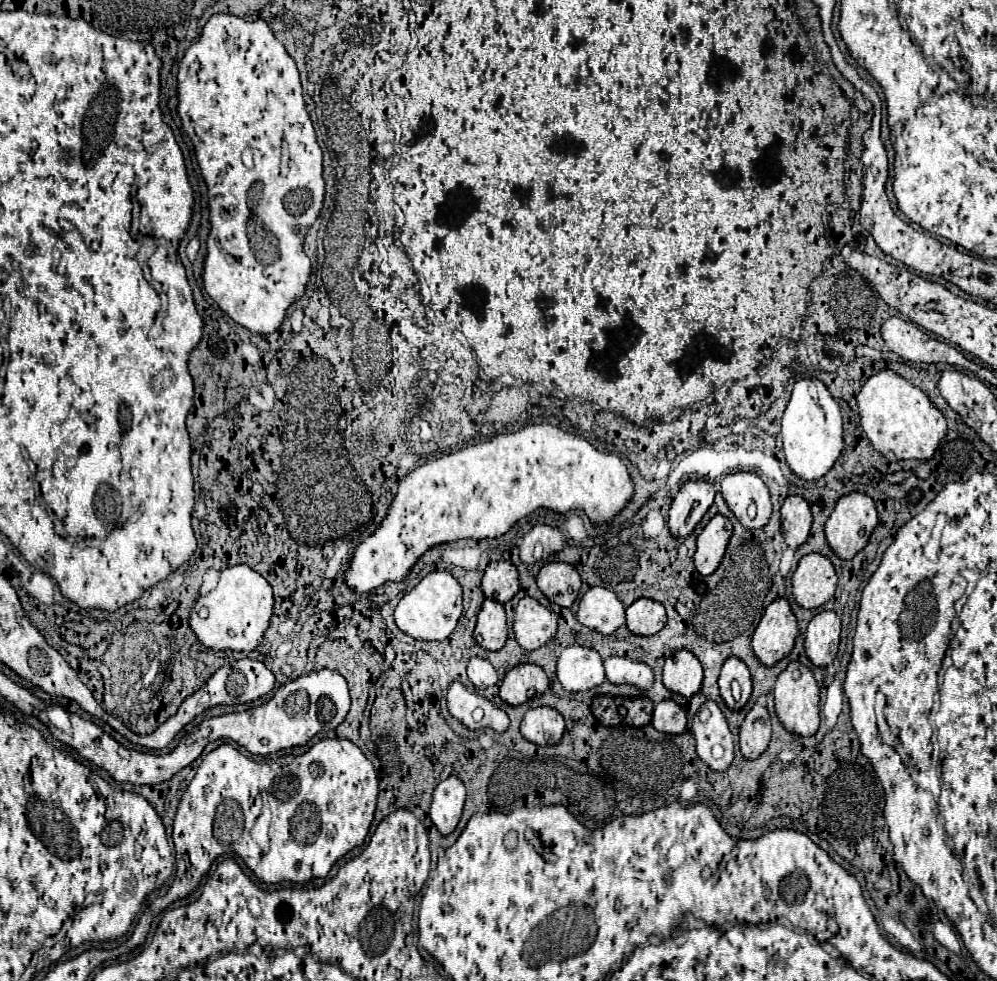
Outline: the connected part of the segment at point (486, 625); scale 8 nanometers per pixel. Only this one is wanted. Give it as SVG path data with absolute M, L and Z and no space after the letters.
M485 599L477 617L475 641L479 647L487 651L499 651L507 639L507 623L505 609L499 601Z

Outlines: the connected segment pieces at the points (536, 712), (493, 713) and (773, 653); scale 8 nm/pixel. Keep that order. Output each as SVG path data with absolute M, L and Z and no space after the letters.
M535 707L529 709L521 723L521 735L539 745L557 745L565 733L565 721L557 709L551 707Z
M451 683L447 691L447 707L449 713L467 729L491 727L493 731L505 731L509 727L505 711L495 707L485 697L467 691L461 683Z
M787 599L773 601L753 633L753 651L765 667L773 667L787 657L795 645L797 621Z

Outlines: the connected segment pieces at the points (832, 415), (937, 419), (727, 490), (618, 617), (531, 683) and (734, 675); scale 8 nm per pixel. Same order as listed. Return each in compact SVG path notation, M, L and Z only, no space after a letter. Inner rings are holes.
M801 379L795 383L781 419L781 433L787 465L797 477L805 481L817 481L833 467L843 451L841 409L819 379Z
M885 369L867 379L857 395L859 423L871 441L873 449L881 455L895 455L897 459L923 459L935 457L939 441L947 435L947 421L927 395L913 387L903 377Z
M731 473L723 477L721 493L743 527L763 529L769 523L769 489L755 473Z
M591 587L579 603L577 619L601 635L613 635L625 623L625 607L613 591Z
M519 665L513 667L501 687L499 687L499 697L507 703L507 705L521 705L525 703L529 697L529 689L535 687L537 695L543 695L549 689L549 679L545 675L545 671L537 665Z
M731 657L731 659L725 661L721 675L719 675L719 691L721 691L725 705L731 711L741 711L745 707L745 703L751 695L751 677L749 677L747 665L741 659ZM731 681L739 681L739 685L741 685L741 699L739 701L735 701L731 697Z

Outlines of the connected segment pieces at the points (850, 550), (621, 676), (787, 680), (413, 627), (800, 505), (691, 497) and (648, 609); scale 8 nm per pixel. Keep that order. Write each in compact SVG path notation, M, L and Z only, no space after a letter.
M849 493L837 501L837 507L833 509L831 517L827 519L825 539L839 559L849 561L867 545L869 535L875 527L877 527L877 509L875 509L873 499L867 497L865 493Z
M623 657L605 659L605 675L613 685L633 685L645 691L653 687L653 671L645 663Z
M791 663L775 681L775 713L781 721L781 725L793 733L793 735L815 735L819 729L819 687L813 677L813 673L801 665L801 663Z
M433 571L425 575L421 583L397 603L395 623L403 633L417 641L443 641L453 633L461 613L461 585L453 579L449 571Z
M787 497L781 507L781 521L787 523L787 531L783 533L785 543L791 549L801 547L811 533L811 509L803 497Z
M687 481L675 495L669 509L669 531L681 539L693 533L715 497L713 485L707 481Z
M637 599L633 605L627 607L627 629L633 635L649 637L663 629L667 617L665 607L659 601L651 599Z

